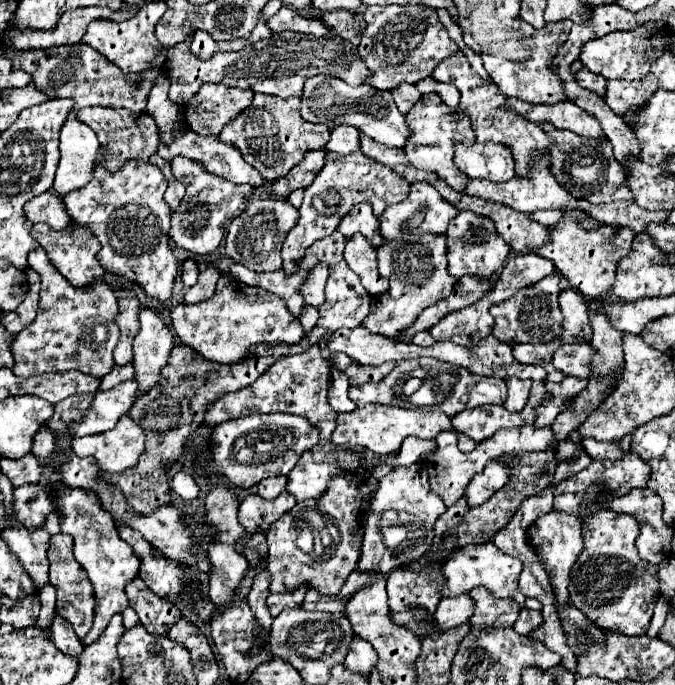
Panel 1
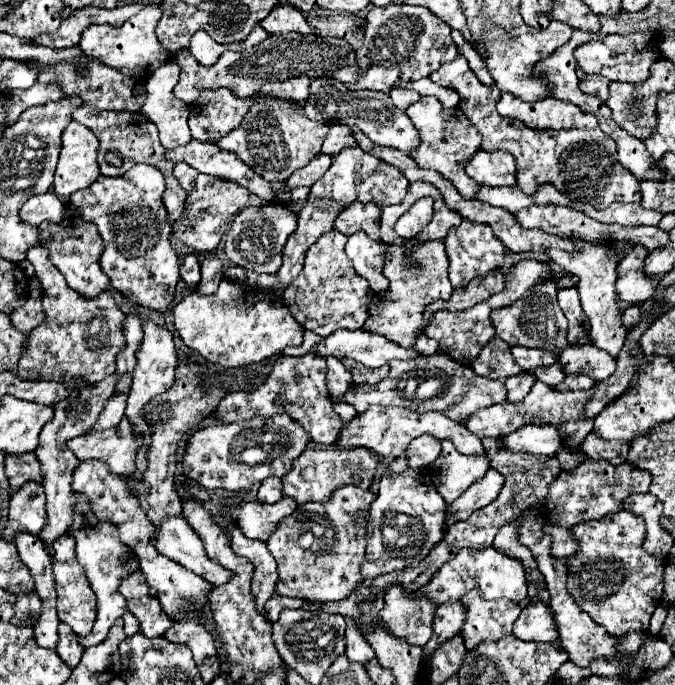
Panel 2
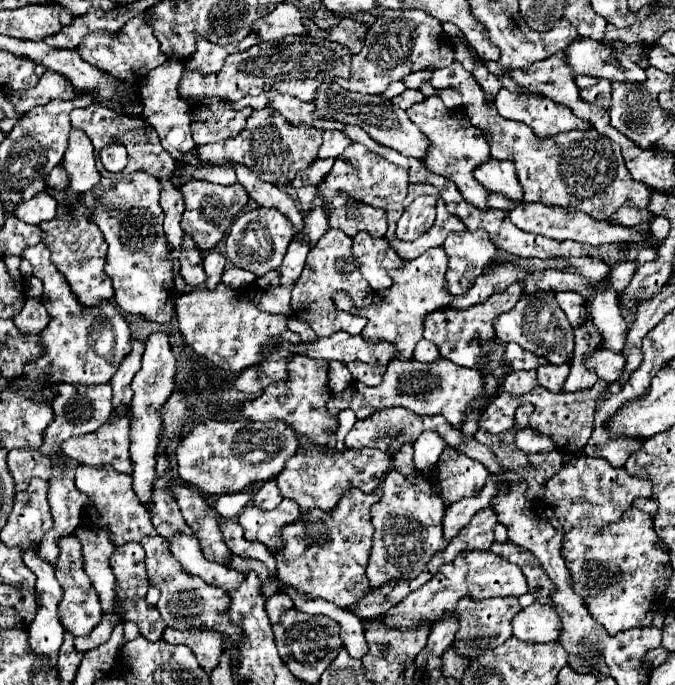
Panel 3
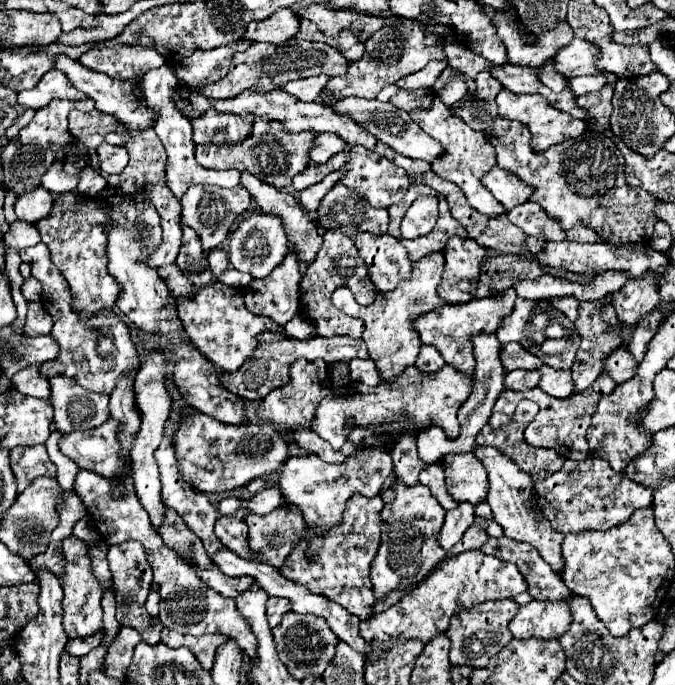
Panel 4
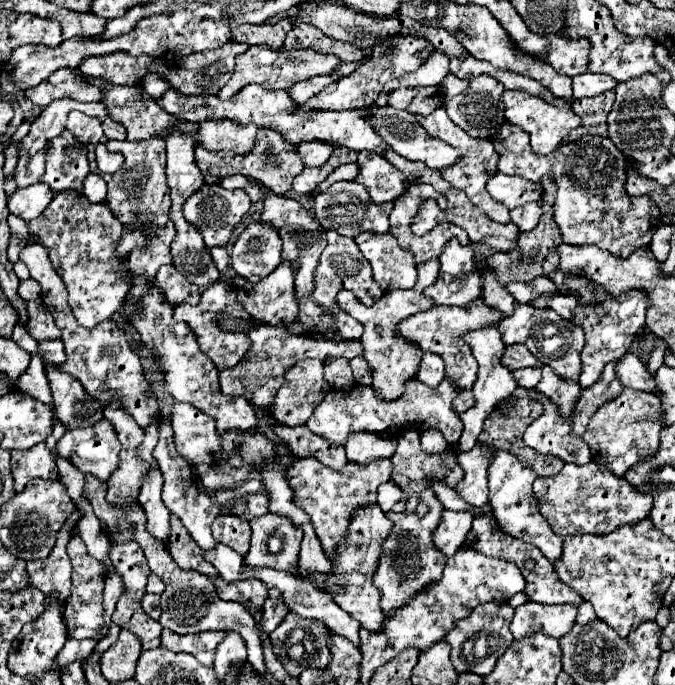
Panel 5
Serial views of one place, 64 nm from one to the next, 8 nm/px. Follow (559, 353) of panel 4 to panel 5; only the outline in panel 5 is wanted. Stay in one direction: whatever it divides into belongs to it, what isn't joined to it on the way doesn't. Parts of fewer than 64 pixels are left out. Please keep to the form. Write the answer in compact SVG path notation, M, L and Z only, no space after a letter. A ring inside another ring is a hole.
M514 302L514 314L506 316L498 324L498 330L504 344L524 344L536 358L542 360L542 364L548 364L560 376L576 380L576 374L580 374L580 348L584 346L584 332L574 328L570 320L564 320L554 310Z

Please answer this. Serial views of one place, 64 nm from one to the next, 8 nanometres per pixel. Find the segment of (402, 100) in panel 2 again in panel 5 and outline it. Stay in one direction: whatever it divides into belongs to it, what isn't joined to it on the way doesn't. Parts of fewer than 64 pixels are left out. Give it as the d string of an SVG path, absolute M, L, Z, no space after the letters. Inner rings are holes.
M398 88L390 92L388 104L394 108L408 110L412 114L426 116L442 102L440 102L440 96L434 94L430 88Z

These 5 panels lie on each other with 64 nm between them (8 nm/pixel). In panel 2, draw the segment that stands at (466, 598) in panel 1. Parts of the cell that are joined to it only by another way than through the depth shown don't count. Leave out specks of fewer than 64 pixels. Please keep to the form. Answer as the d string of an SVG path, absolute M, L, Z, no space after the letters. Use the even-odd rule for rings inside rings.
M458 600L458 602L448 602L442 604L436 610L434 616L434 634L428 640L428 644L424 646L424 656L428 656L428 652L434 652L444 640L452 638L456 632L460 632L460 628L464 626L466 620L466 606Z

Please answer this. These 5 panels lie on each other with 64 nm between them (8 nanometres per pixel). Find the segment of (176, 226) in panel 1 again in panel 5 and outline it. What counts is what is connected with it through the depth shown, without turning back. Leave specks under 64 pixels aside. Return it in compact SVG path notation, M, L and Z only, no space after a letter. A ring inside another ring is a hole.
M206 184L202 186L198 192L194 192L186 202L184 202L184 218L198 228L198 232L204 236L204 244L206 248L212 248L212 246L224 246L234 228L238 226L240 218L250 210L250 196L246 194L246 190L238 188L238 190L226 190L222 188L220 184Z

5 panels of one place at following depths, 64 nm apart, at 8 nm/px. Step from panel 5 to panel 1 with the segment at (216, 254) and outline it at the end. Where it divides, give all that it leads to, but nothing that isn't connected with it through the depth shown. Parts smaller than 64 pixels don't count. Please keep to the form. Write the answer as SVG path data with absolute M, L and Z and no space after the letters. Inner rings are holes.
M208 264L200 276L198 276L198 282L196 286L192 286L188 292L186 292L186 298L184 298L184 304L198 304L202 300L208 300L214 290L216 290L216 282L220 278L220 272L216 272L216 266L214 264Z

